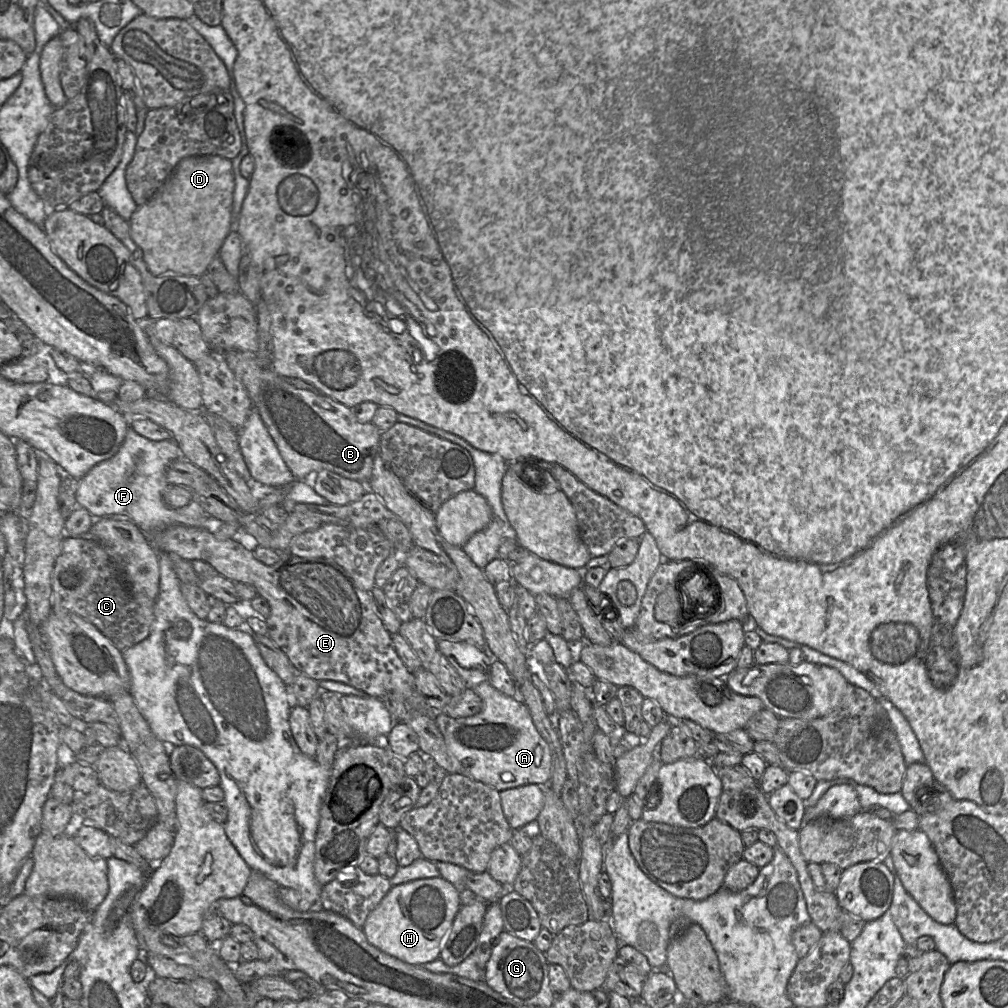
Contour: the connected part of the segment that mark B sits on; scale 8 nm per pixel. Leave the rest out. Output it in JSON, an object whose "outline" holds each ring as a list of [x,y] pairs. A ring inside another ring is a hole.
{"outline":[[[228,350],[220,355],[247,390],[254,410],[259,413],[295,481],[308,481],[315,472],[321,470],[330,470],[363,484],[370,481],[374,459],[379,454],[382,433],[372,422],[360,423],[351,408],[325,394],[317,394],[293,386],[275,373],[271,367],[261,366],[254,352]]]}

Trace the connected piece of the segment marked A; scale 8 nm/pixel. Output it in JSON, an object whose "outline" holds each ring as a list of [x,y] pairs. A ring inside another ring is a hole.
{"outline":[[[488,681],[470,685],[482,699],[482,710],[471,717],[451,718],[437,712],[435,722],[446,746],[460,764],[460,772],[497,791],[527,784],[548,785],[552,758],[548,744],[537,731],[528,707],[518,698],[495,689]]]}

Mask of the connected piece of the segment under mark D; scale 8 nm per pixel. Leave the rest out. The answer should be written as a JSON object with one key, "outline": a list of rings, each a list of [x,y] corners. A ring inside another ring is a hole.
{"outline":[[[217,155],[182,159],[164,184],[129,219],[130,237],[141,248],[149,272],[154,276],[200,277],[232,229],[235,188],[232,162]]]}

